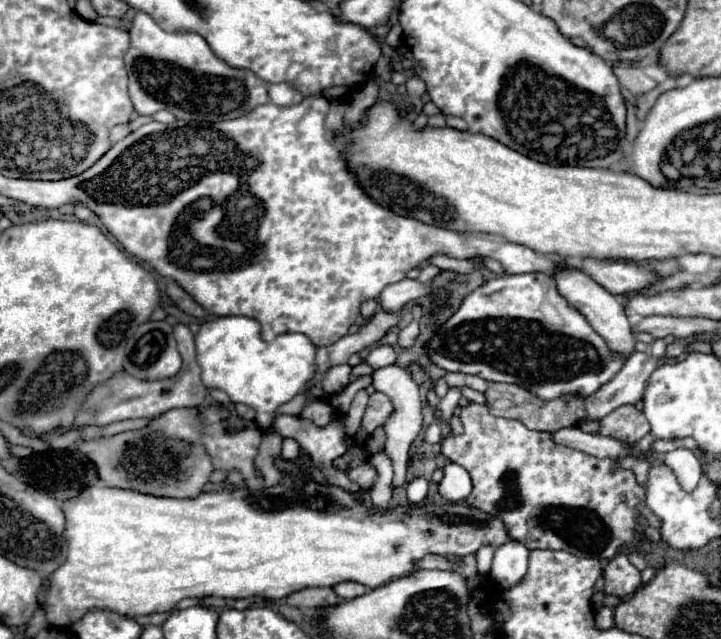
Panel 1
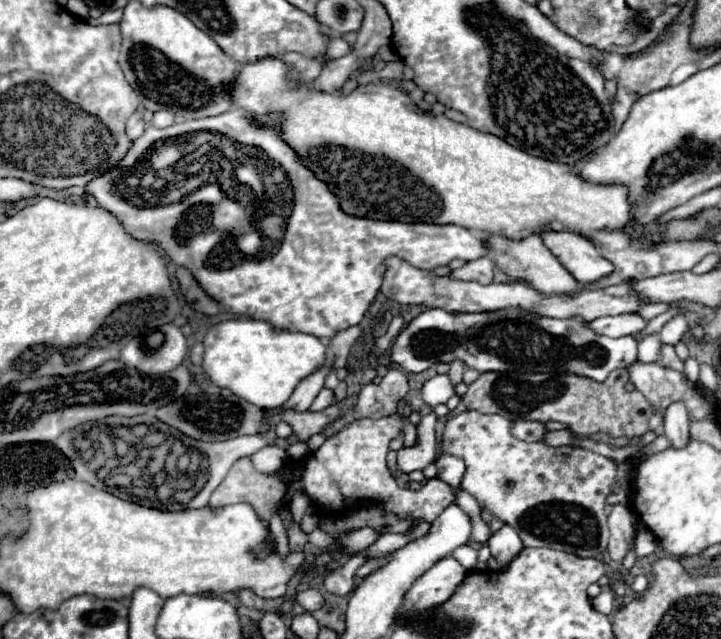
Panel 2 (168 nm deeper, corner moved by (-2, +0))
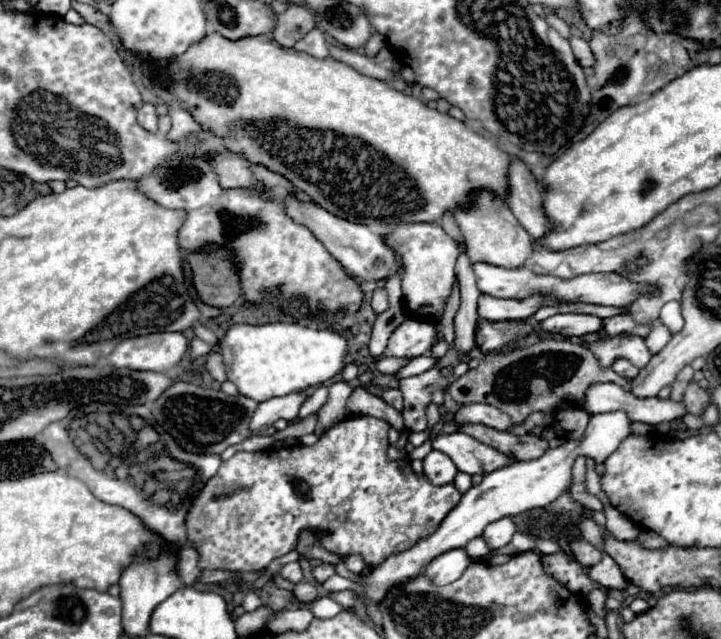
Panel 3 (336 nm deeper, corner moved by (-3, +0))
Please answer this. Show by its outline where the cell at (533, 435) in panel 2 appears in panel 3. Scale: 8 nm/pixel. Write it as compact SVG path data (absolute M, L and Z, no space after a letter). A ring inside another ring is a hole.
M465 404L455 414L455 418L457 422L479 422L495 430L509 430L515 426L511 418L507 418L507 414L503 414L499 408L489 404Z

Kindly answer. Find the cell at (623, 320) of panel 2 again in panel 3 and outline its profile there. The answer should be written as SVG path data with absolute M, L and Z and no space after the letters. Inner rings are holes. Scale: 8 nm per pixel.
M555 314L541 322L541 328L547 334L555 334L561 338L585 336L603 330L603 318L591 314Z

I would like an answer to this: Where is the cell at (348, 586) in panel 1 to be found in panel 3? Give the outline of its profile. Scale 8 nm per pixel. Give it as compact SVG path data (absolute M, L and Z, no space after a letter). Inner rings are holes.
M321 564L321 566L317 566L317 568L313 568L313 576L315 576L315 580L317 582L325 582L327 578L331 578L335 574L335 566L333 564Z

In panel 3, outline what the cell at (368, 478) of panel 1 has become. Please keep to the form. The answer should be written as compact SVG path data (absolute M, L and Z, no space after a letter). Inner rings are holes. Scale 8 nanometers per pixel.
M355 416L355 418L341 420L337 426L327 430L313 446L291 446L291 448L277 448L277 450L263 450L263 452L237 452L233 458L229 458L227 462L221 464L219 472L205 484L205 488L199 492L199 496L193 502L193 508L187 514L187 534L189 534L187 540L193 542L201 554L199 566L207 568L207 570L235 570L235 572L239 572L239 570L265 570L275 558L285 556L287 552L291 552L297 546L299 532L305 528L325 532L325 538L321 540L321 544L327 550L341 554L343 558L349 554L361 554L369 568L381 564L389 554L411 548L417 540L429 536L439 526L439 522L459 504L461 494L453 484L433 486L431 482L427 482L427 478L415 476L413 470L411 470L411 474L407 474L407 470L401 468L397 462L387 460L387 448L389 448L389 424L385 420L371 418L371 416Z

